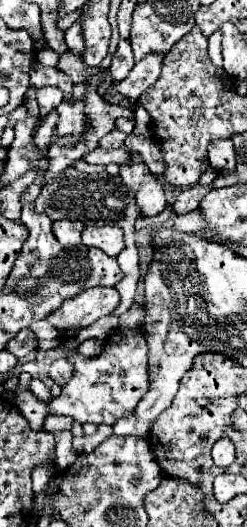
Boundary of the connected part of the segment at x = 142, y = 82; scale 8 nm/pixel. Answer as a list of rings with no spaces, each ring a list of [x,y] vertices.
[[[146,55],[146,59],[138,61],[134,65],[134,69],[130,71],[130,75],[124,81],[114,83],[108,91],[106,97],[114,97],[114,95],[122,95],[128,101],[136,103],[138,97],[158,79],[160,73],[160,63],[162,63],[164,55]]]

